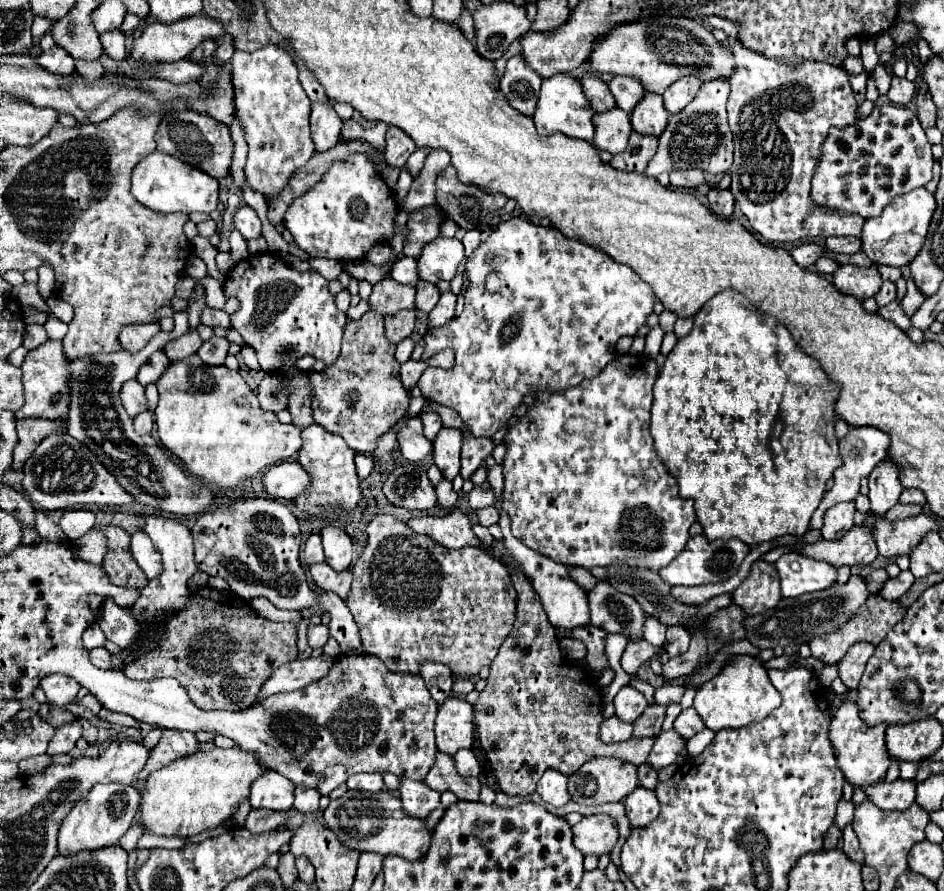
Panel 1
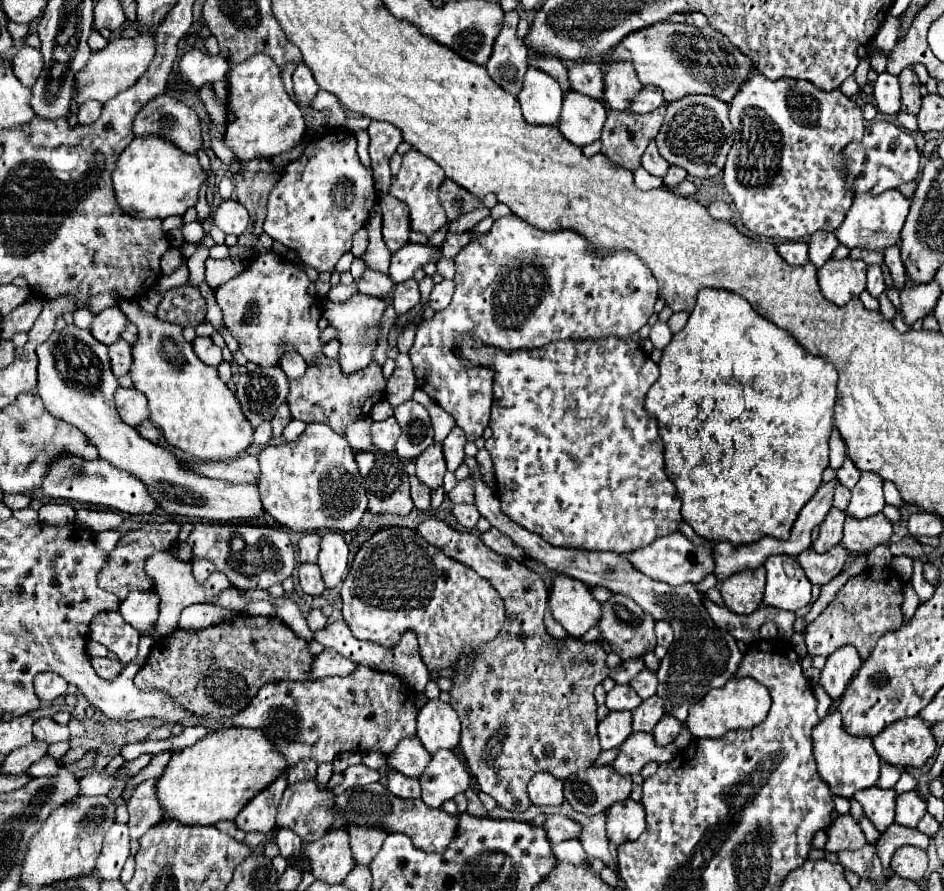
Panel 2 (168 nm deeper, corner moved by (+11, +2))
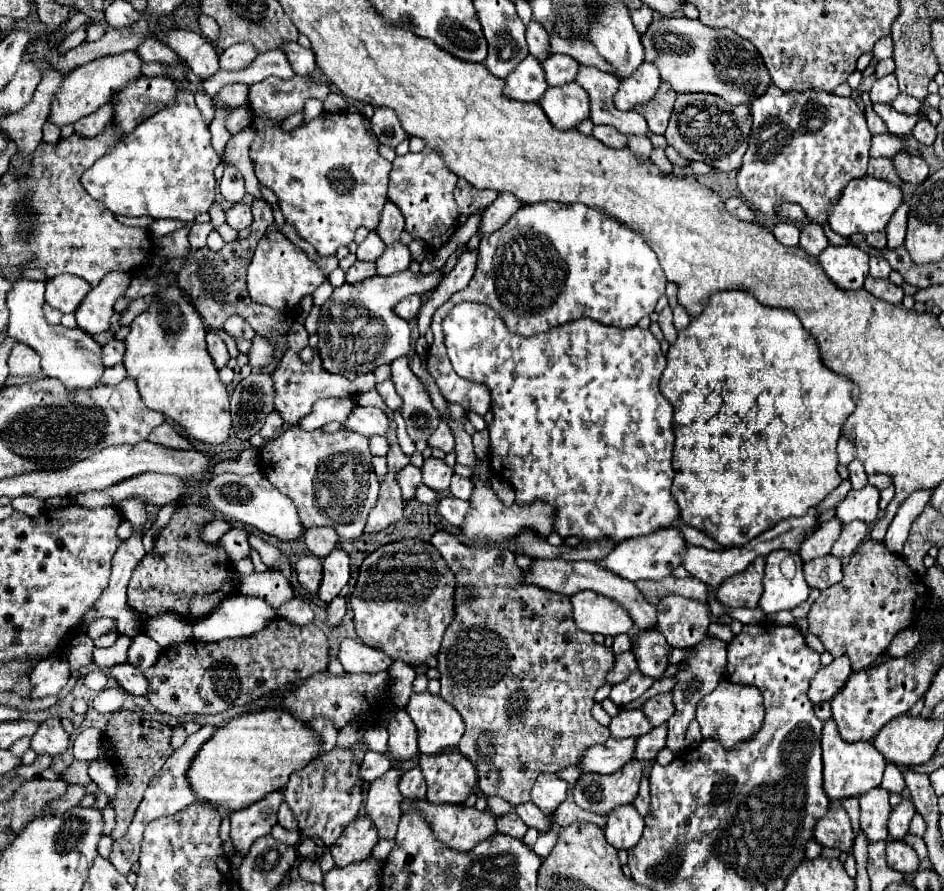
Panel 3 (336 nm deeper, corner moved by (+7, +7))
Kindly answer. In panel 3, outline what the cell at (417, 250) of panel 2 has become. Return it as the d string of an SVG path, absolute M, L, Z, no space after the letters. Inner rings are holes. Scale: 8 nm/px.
M398 241L396 245L388 245L388 247L384 249L384 253L376 259L376 271L378 271L378 275L388 277L388 275L392 275L392 273L398 273L398 271L408 269L410 261L412 261L412 259L410 259L408 247Z

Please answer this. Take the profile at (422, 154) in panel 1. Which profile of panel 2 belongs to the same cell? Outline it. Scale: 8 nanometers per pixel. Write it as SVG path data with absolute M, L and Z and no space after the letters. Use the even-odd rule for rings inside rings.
M410 150L408 154L402 156L402 166L400 166L400 172L392 178L390 194L408 204L412 230L420 230L426 236L432 236L440 226L444 226L448 222L446 214L438 202L438 186L444 180L446 180L444 170L436 162L432 162L424 154L420 154L418 150Z

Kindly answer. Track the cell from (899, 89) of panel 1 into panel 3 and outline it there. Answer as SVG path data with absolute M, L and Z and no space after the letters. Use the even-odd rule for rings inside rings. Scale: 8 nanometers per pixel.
M886 75L882 79L876 79L872 89L868 91L872 103L890 103L898 95L898 81L894 75Z

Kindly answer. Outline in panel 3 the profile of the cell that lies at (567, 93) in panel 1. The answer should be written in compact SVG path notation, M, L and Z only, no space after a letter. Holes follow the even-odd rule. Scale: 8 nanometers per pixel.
M528 55L512 73L508 73L502 93L508 99L536 103L546 89L548 85L544 81L544 71L540 69L540 61Z

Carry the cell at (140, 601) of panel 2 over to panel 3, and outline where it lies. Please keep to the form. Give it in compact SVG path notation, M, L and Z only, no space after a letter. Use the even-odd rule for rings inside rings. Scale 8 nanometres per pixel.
M164 613L164 615L158 615L158 617L150 619L144 625L144 631L162 649L168 649L172 645L180 645L180 643L194 641L192 627L186 621L180 621L180 617L174 617L172 613Z

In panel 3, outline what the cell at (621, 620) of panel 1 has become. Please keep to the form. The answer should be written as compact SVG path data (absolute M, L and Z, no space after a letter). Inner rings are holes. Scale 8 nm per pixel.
M656 629L640 631L640 635L634 637L634 655L638 661L638 669L652 677L652 679L662 679L666 667L668 667L668 655L670 655L670 645L666 643L664 635Z

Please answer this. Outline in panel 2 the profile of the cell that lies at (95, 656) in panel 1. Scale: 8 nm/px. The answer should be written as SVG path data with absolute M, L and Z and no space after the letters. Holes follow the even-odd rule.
M92 658L92 668L96 670L98 676L110 680L120 672L122 664L118 660L110 660L110 658Z

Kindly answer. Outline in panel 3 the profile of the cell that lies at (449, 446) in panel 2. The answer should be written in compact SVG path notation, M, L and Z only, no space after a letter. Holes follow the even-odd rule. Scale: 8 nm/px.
M440 421L436 431L432 433L432 437L428 437L428 445L432 449L442 449L444 453L450 453L454 449L454 435L452 435L450 427L444 425L444 421Z

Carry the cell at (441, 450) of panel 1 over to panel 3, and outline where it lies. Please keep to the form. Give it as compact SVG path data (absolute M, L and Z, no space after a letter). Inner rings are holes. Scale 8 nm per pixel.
M426 459L424 467L422 467L422 483L428 485L430 489L434 489L436 493L442 493L450 487L450 477L454 475L454 469L448 467L444 461L440 459Z

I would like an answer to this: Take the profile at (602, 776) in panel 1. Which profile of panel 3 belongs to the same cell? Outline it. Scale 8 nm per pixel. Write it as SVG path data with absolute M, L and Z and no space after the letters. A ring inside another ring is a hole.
M634 759L612 775L584 775L576 781L574 799L582 809L606 817L614 807L630 805L636 799L642 771L644 765Z

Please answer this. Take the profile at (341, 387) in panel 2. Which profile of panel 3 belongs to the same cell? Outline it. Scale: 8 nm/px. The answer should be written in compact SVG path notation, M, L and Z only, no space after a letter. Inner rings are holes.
M316 353L314 361L310 365L302 363L302 371L294 373L294 365L292 365L292 371L290 371L290 367L286 367L286 355L282 355L278 369L272 373L272 381L274 381L274 387L276 387L274 411L280 413L286 423L296 425L302 417L306 417L312 411L312 405L318 399L326 399L326 397L350 397L350 393L364 393L364 391L372 389L374 387L374 373L358 375L354 381L348 381L342 375L332 375L332 373L324 371L322 365L320 365L318 353Z

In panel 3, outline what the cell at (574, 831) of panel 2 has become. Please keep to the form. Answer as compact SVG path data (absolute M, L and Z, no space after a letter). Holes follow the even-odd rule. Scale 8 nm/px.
M528 801L528 803L524 803L524 805L516 805L516 807L514 807L514 813L516 813L528 827L538 829L540 833L548 831L548 819L540 813L540 809L538 809L532 801Z

